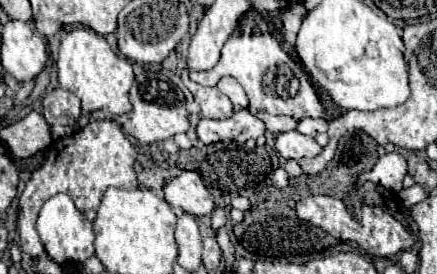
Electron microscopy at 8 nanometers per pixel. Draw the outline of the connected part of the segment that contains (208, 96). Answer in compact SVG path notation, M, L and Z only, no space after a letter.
M188 81L186 85L192 91L194 99L200 103L204 117L210 117L210 119L232 117L234 109L232 109L230 99L224 93L220 93L216 87L204 87L204 85L198 85L194 81Z

